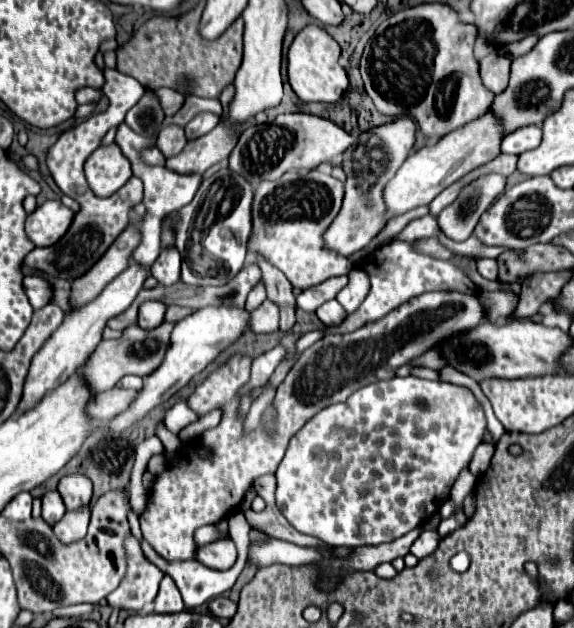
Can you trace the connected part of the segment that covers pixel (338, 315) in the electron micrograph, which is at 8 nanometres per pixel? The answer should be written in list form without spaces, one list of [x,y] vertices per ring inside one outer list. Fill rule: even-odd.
[[[332,299],[332,301],[324,303],[322,307],[318,307],[316,315],[320,317],[320,321],[322,321],[326,327],[338,325],[338,323],[342,323],[342,321],[348,317],[348,315],[346,315],[346,311],[344,311],[344,307],[342,307],[336,299]]]

